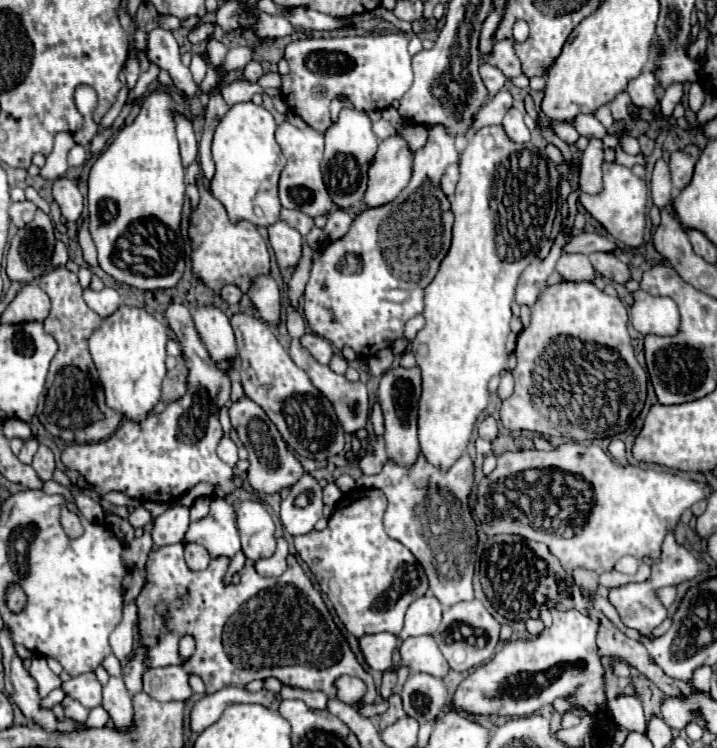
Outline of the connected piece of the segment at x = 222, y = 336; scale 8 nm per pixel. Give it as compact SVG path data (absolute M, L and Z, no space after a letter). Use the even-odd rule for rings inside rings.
M205 304L195 308L197 332L201 334L203 344L207 346L211 358L221 366L229 368L237 358L237 346L229 316L215 304Z

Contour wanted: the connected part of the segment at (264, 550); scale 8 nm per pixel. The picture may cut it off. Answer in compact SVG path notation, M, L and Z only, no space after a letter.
M243 502L237 508L237 528L247 558L261 560L275 554L275 524L267 510L255 502Z

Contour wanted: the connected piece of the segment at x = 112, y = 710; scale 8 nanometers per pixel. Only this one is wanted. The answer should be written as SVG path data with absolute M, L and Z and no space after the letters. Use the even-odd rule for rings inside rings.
M113 678L103 686L103 708L121 732L133 730L133 702L121 678Z

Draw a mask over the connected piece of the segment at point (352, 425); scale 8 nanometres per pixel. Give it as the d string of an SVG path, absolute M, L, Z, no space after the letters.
M297 340L291 342L289 354L291 354L293 362L295 362L301 370L307 372L307 376L309 376L311 382L313 382L313 386L315 386L323 396L327 396L327 400L333 404L335 414L337 414L337 418L339 418L339 422L341 422L341 426L343 426L345 432L351 434L351 432L355 432L355 430L359 430L359 428L365 428L367 418L369 418L369 396L367 396L367 388L365 388L363 382L349 382L345 376L335 374L329 366L319 364L317 360L311 358L311 354L309 354L305 348L299 346Z

